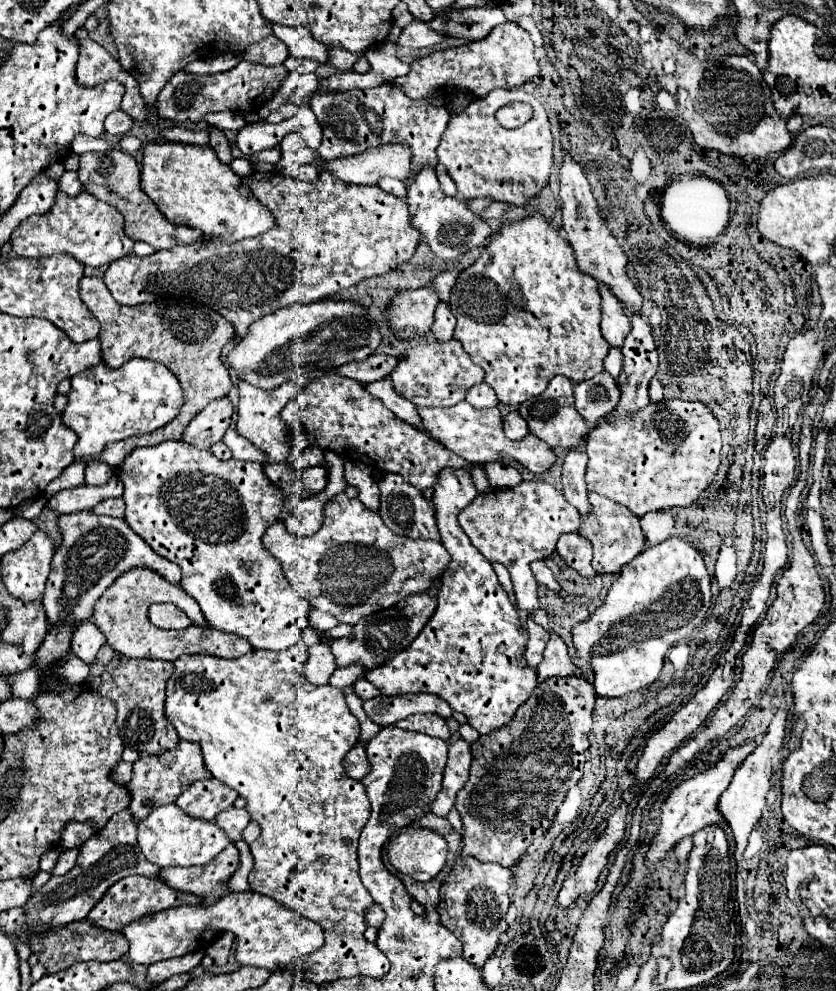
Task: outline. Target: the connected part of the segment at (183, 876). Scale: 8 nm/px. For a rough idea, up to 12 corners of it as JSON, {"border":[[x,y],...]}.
{"border":[[229,844],[213,862],[163,868],[171,888],[221,898],[239,864]]}

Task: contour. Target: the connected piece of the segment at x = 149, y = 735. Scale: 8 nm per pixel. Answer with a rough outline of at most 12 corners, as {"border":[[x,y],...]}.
{"border":[[117,654],[97,696],[117,708],[125,746],[165,752],[179,736],[165,718],[173,662]]}

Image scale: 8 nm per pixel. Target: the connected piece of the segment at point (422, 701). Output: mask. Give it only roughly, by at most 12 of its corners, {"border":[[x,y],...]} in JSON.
{"border":[[433,694],[379,696],[363,704],[379,726],[411,714],[451,716]]}

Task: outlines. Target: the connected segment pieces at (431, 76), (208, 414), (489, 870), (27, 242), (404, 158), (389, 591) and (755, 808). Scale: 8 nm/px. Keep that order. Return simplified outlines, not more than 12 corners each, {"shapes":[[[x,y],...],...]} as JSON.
{"shapes":[[[505,22],[433,52],[395,78],[409,98],[469,88],[481,98],[535,74],[535,46]],[[227,396],[209,402],[185,430],[199,450],[219,442],[231,424]],[[457,858],[439,920],[481,968],[507,930],[513,874]],[[87,190],[57,192],[9,238],[23,258],[87,266],[131,254],[123,216]],[[381,144],[328,162],[327,172],[347,184],[409,180],[407,144]],[[337,494],[309,538],[263,548],[295,592],[357,624],[445,570],[435,540],[391,532]],[[787,712],[773,716],[761,744],[721,794],[735,858],[761,818],[771,760],[783,744]]]}

